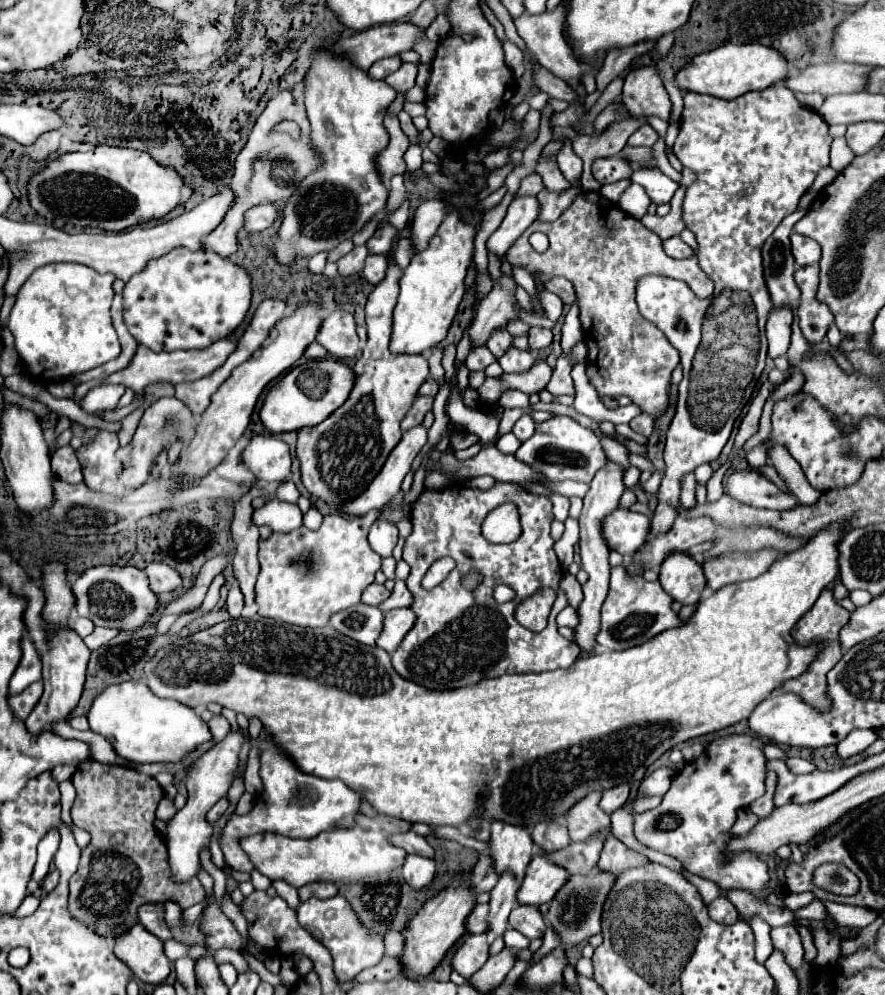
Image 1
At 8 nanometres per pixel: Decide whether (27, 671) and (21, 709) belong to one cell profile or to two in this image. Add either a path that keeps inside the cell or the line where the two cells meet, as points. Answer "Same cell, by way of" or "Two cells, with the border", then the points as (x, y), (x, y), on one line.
Two cells, with the border (9, 697), (15, 696), (16, 694), (21, 694), (25, 689), (28, 689), (28, 686), (31, 686), (34, 682), (37, 682), (38, 680), (42, 679)

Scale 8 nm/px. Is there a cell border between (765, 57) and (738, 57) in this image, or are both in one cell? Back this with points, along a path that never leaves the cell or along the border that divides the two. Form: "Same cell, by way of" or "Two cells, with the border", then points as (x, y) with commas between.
Same cell, by way of (752, 58)

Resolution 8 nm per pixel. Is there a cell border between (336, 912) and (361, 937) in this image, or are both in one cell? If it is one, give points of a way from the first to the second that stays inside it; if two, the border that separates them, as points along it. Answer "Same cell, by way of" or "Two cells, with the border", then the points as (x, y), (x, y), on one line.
Same cell, by way of (349, 924)

